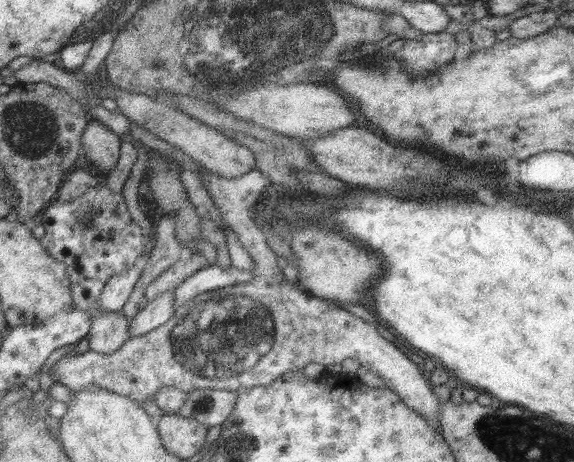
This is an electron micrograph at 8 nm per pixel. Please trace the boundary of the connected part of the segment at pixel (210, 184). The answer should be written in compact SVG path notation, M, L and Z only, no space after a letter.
M196 163L197 170L202 176L201 184L204 184L206 192L213 206L219 211L226 226L238 236L241 246L253 260L254 270L252 280L245 283L216 288L194 296L181 308L153 330L139 336L131 336L113 354L99 354L92 350L59 358L52 365L52 375L55 383L67 390L83 390L83 388L101 388L107 392L114 392L119 396L125 396L133 400L139 406L144 401L154 402L153 395L162 386L173 386L176 390L185 394L195 390L228 391L233 392L239 388L251 388L255 386L267 386L284 372L293 369L302 369L309 362L322 364L340 363L345 358L353 358L361 367L369 369L383 382L384 386L391 390L399 401L413 413L423 417L427 425L440 425L438 397L433 394L432 387L428 385L424 377L424 371L420 364L412 362L403 354L401 348L393 346L385 338L379 335L375 323L369 323L360 317L351 315L341 307L327 302L321 298L310 297L304 293L301 287L298 289L293 282L288 282L276 265L276 255L267 246L265 236L253 222L249 207L257 202L259 193L271 182L260 173L257 168L249 169L241 176L223 178L218 174L207 170L201 163Z

